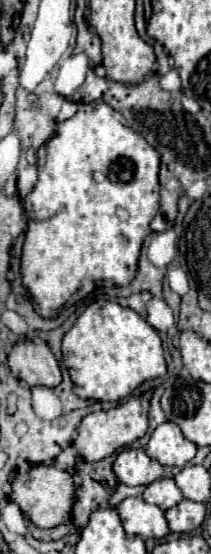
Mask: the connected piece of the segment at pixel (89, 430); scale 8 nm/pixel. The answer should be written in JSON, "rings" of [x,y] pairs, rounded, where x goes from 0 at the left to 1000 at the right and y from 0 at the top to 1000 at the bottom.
{"rings":[[[626,717],[569,735],[531,735],[512,742],[464,742],[464,745],[408,749],[370,771],[351,807],[370,810],[379,829],[445,836],[445,832],[540,821],[550,814],[569,814],[588,807],[616,807],[635,796],[654,796],[664,789],[692,785],[692,774],[701,774],[701,749],[682,745],[664,724],[645,717]]]}

